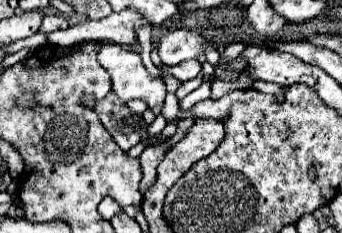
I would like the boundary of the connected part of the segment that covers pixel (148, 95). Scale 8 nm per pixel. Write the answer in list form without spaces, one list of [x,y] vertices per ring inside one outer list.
[[[104,44],[98,62],[112,76],[112,90],[120,100],[144,100],[148,110],[156,116],[162,112],[167,94],[166,84],[162,77],[150,76],[140,60],[140,54],[122,48],[118,44]]]

